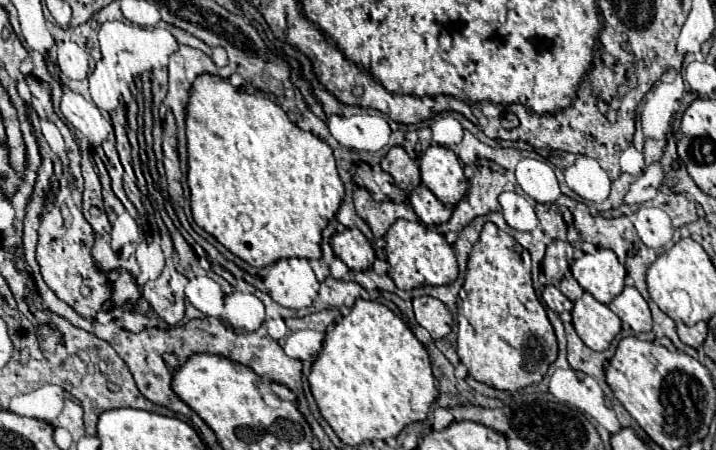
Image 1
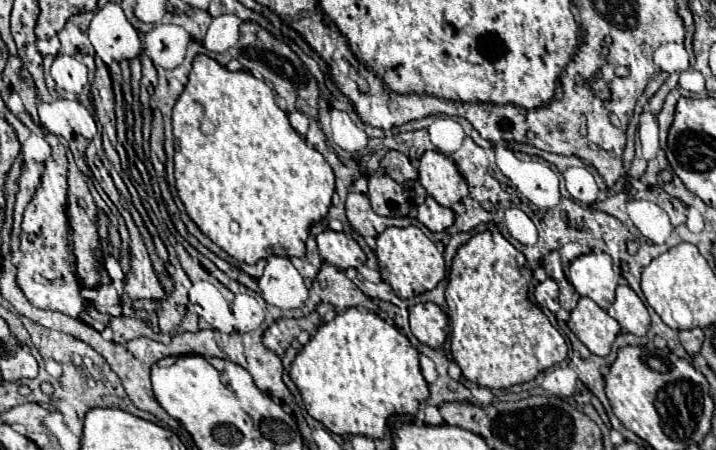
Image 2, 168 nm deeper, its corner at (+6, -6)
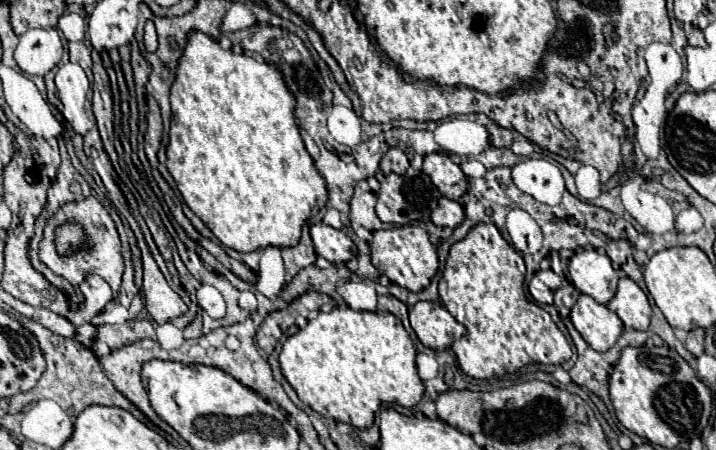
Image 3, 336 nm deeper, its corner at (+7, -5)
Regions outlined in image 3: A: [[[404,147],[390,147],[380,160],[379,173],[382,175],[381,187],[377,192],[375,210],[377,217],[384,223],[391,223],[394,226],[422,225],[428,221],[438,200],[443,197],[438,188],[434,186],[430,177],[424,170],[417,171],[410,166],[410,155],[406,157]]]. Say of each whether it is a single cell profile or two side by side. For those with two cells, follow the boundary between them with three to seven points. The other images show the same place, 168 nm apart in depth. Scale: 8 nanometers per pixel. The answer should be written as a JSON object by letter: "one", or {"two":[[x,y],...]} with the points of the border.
{"A":{"two":[[410,167],[402,174],[390,172],[382,175]]}}

